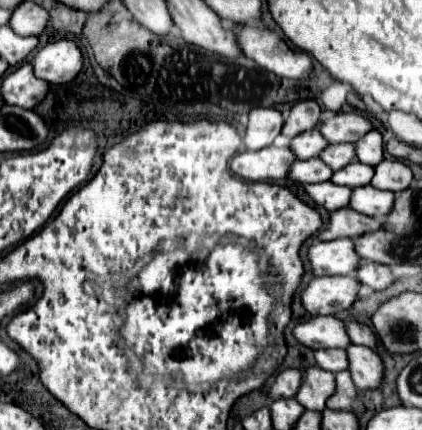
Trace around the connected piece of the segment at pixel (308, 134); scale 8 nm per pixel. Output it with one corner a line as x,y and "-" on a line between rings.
306,130
290,140
290,150
298,160
306,160
316,158
318,150
322,150
322,146
326,144
328,142
322,138
322,134
318,134
318,130

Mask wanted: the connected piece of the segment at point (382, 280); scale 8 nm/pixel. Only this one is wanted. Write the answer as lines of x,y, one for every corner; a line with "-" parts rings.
360,262
358,270
356,270
356,278
374,290
384,290
386,286
390,286
396,280
388,266
372,262

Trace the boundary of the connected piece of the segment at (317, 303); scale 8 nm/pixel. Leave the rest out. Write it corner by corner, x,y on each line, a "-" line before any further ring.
316,276
300,292
302,306
312,314
336,314
346,310
358,294
360,282
348,276

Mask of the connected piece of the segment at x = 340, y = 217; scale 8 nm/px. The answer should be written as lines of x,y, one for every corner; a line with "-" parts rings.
340,208
330,212
328,228
318,232
318,240
336,240
336,238
358,238
358,234
364,234
366,230
376,230
380,222
376,222
370,216
358,214
350,208

